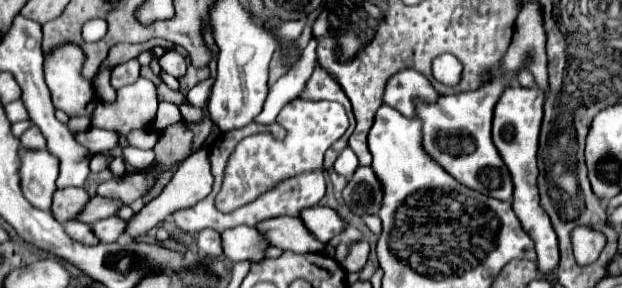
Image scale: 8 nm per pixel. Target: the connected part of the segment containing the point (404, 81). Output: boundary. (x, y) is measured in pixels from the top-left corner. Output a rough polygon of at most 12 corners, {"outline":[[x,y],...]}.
{"outline":[[414,68],[396,72],[384,104],[414,118],[414,98],[436,102],[440,94]]}

